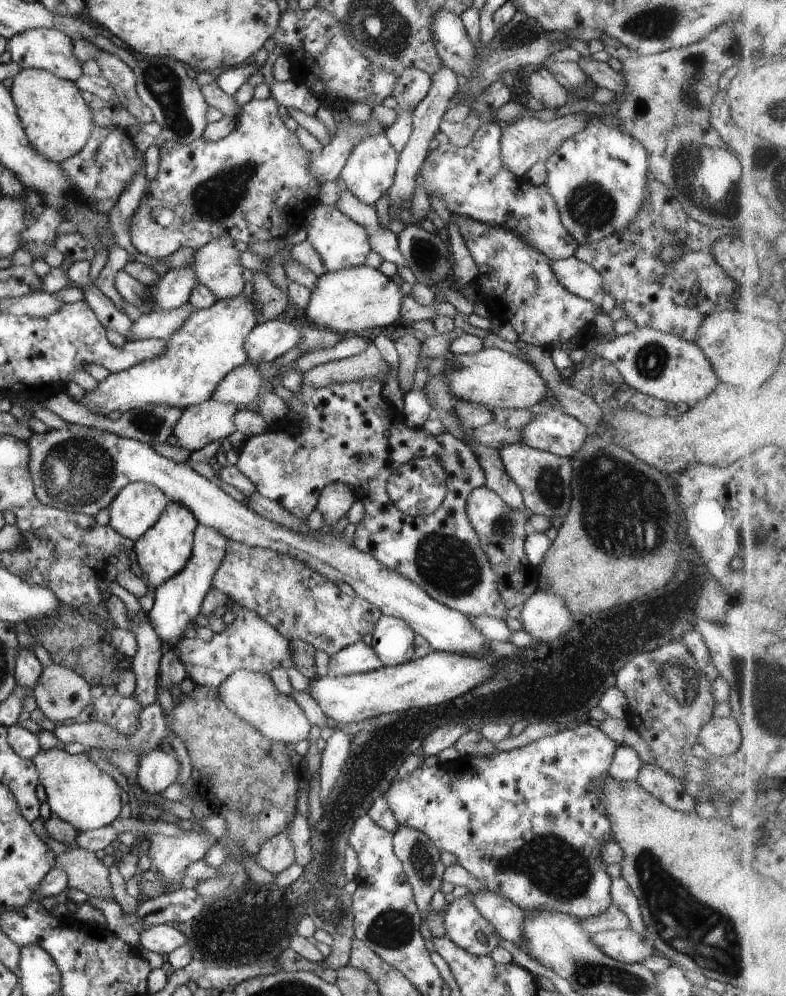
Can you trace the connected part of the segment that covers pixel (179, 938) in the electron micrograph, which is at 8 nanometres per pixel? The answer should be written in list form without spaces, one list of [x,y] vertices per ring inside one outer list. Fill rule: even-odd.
[[[164,923],[150,926],[139,933],[139,945],[148,952],[155,952],[160,956],[168,956],[170,952],[187,944],[187,938],[178,931],[176,925]]]

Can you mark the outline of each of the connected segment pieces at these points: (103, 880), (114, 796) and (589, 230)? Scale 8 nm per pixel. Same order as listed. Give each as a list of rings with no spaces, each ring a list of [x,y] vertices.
[[[74,848],[64,854],[56,854],[55,866],[68,874],[67,884],[78,888],[88,896],[114,900],[109,880],[109,856]]]
[[[41,749],[31,758],[44,786],[46,802],[50,805],[51,816],[56,816],[72,825],[76,830],[92,830],[110,825],[122,808],[120,801],[122,787],[104,770],[101,770],[86,752],[72,755],[67,751]]]
[[[595,114],[588,116],[584,128],[586,130],[580,130],[576,136],[564,140],[560,148],[546,160],[548,182],[545,184],[552,194],[553,202],[556,202],[564,228],[579,245],[590,245],[624,230],[638,216],[650,179],[648,152],[636,138],[628,136],[620,128],[606,126]]]

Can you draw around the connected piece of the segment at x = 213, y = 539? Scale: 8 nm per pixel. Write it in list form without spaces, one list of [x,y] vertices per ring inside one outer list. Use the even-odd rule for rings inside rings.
[[[199,524],[193,532],[193,546],[188,564],[184,564],[184,568],[180,572],[176,572],[176,576],[164,580],[164,584],[160,584],[156,588],[154,606],[147,612],[147,615],[150,617],[154,630],[158,632],[158,636],[162,640],[164,651],[171,650],[170,646],[176,647],[178,640],[184,637],[188,626],[196,625],[196,616],[200,614],[204,597],[213,587],[213,576],[220,568],[220,564],[224,562],[227,550],[228,538],[224,534],[220,534],[212,526]]]

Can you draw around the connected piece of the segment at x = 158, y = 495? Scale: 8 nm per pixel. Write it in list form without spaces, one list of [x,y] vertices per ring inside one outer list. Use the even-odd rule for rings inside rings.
[[[142,481],[130,482],[110,503],[109,525],[124,538],[138,540],[156,524],[168,503],[168,497],[156,486]]]

